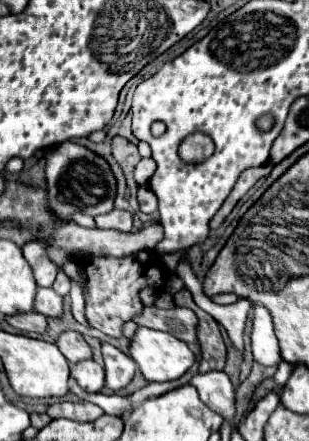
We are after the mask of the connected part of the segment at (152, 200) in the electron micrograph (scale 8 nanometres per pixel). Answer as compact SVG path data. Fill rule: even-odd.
M145 185L139 187L137 201L139 201L139 207L143 213L155 213L157 211L157 197L149 187L145 187Z

